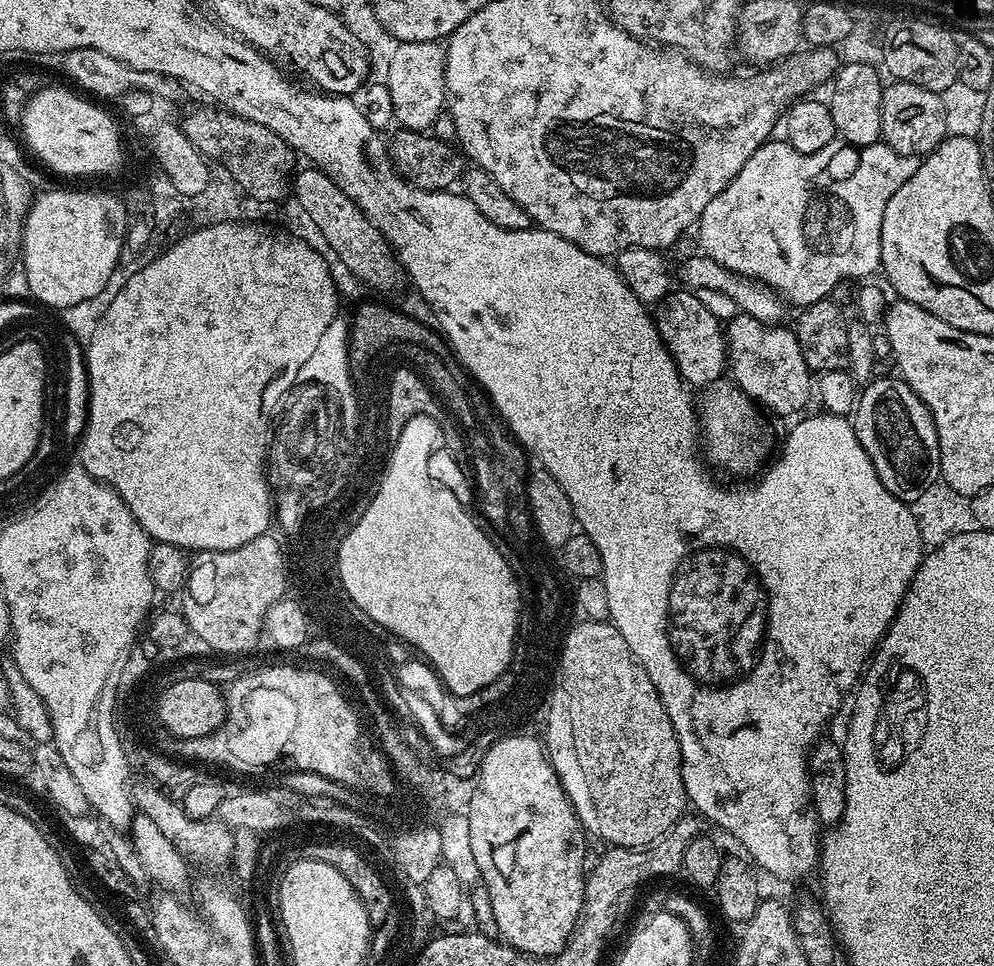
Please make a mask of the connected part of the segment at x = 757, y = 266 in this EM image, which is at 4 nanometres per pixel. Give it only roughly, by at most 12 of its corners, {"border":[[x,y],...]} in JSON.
{"border":[[758,146],[699,251],[797,309],[881,271],[921,157]]}

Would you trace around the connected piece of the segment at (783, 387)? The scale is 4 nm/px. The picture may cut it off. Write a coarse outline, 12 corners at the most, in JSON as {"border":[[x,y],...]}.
{"border":[[735,316],[726,364],[776,416],[803,413],[814,374],[791,327]]}

